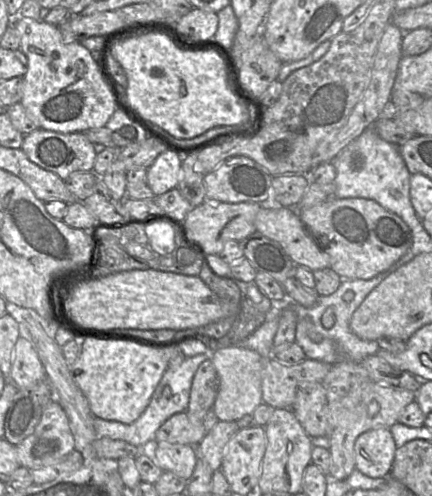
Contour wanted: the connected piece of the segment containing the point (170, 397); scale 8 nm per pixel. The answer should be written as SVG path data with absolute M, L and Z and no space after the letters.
M200 354L193 357L187 357L179 366L169 366L162 376L162 379L154 391L151 400L142 413L142 415L133 423L125 424L117 421L108 421L98 417L94 417L94 429L97 438L109 437L115 440L125 441L139 449L142 452L149 452L155 445L155 435L157 430L167 421L172 415L185 412L190 397L192 380L199 365L206 361L205 354Z

